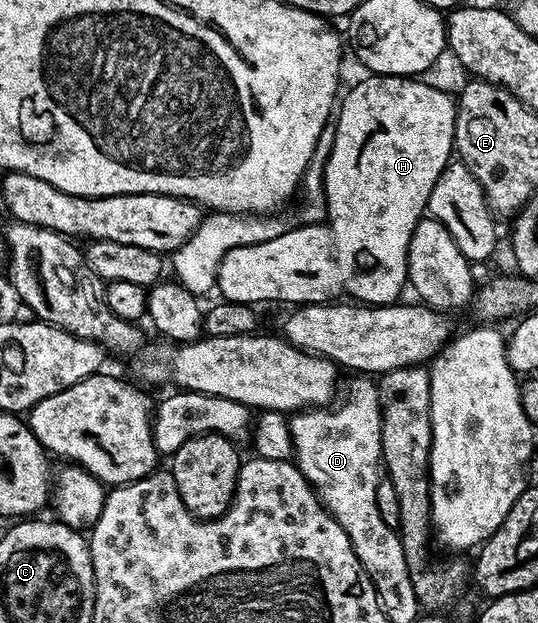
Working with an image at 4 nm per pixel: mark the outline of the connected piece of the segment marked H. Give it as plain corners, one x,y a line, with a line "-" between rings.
375,74
365,75
365,80
360,80
348,93
343,93
338,104
338,115
335,117
336,137
334,138
334,150
330,150
330,158
326,162
324,171
324,194
328,205
326,223
304,224
296,228
289,227
278,238
270,238
270,242
258,242
250,246
235,248
226,258
222,258
220,269
216,275
216,288
219,295
226,300
233,300
239,304
249,306
261,306
267,300
281,300
287,306
299,306
301,304
323,304
335,301
345,292
345,297
353,301
369,306
378,304
394,304
401,299
400,291
404,284
409,283
408,279
408,247
410,238
418,226
418,222
425,215
430,198
430,190
434,190
434,182
442,174
442,170
453,159
454,145
456,142
456,106
457,101
450,93
428,86
420,78
410,76
378,76

